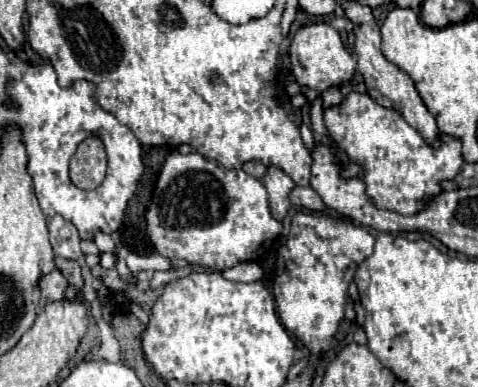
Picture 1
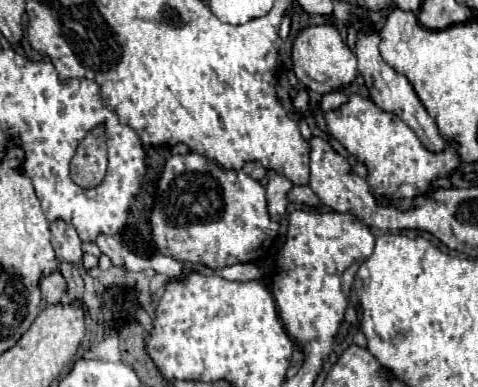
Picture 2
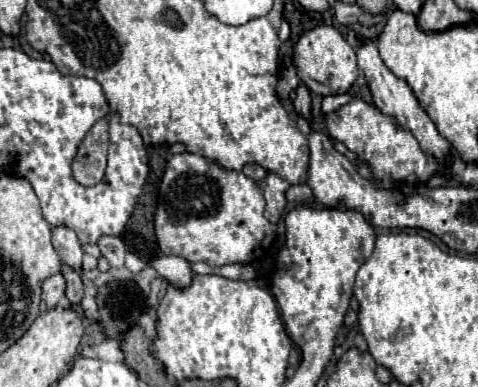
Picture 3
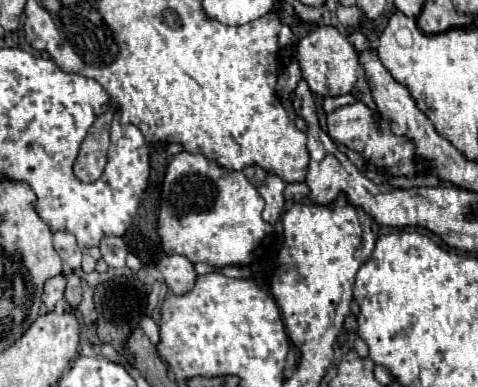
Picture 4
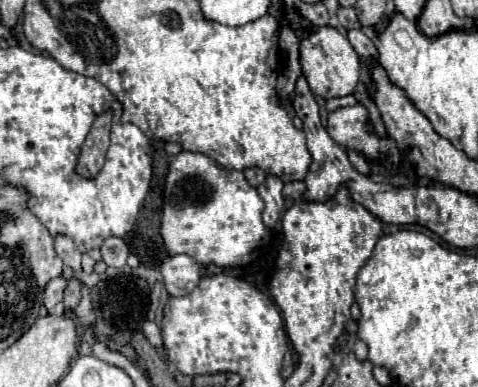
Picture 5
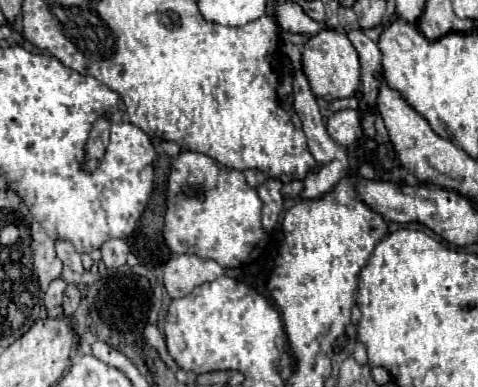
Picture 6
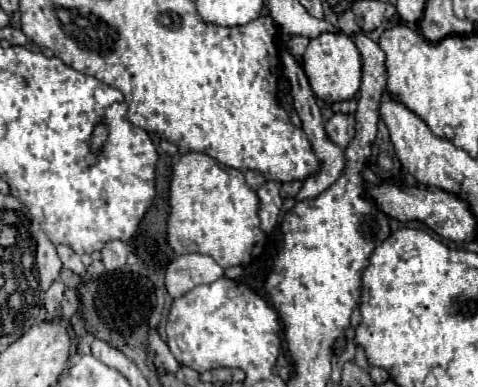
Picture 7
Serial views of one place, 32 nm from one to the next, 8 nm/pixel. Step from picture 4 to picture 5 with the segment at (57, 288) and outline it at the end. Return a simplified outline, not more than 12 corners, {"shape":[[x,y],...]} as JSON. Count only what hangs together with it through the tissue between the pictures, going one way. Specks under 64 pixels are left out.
{"shape":[[52,278],[44,290],[44,306],[52,310],[62,302],[66,280]]}

